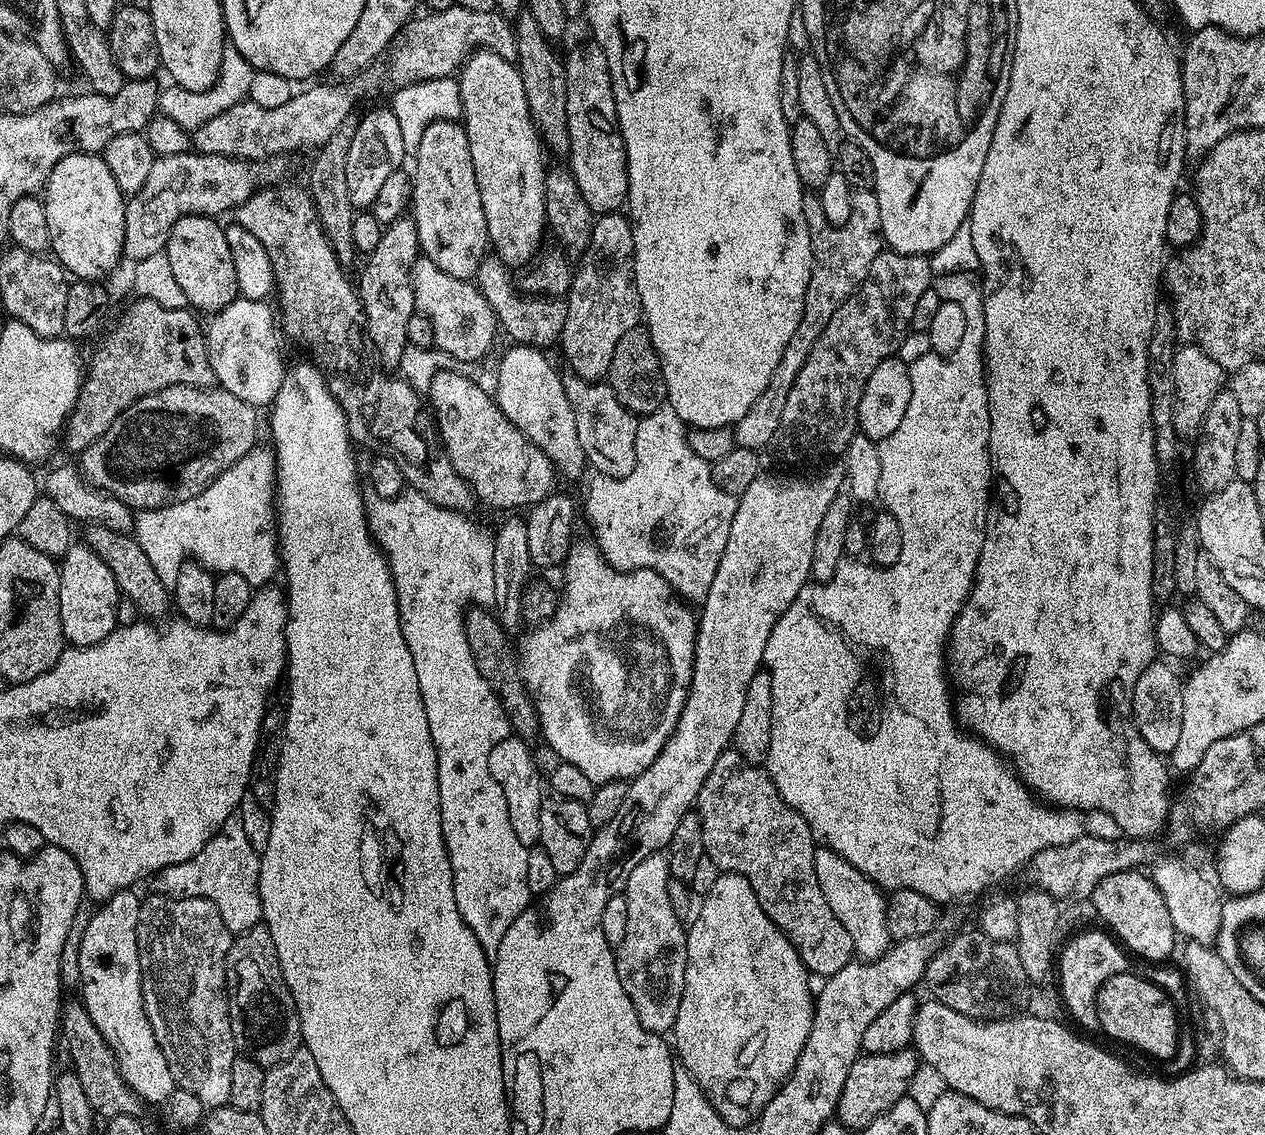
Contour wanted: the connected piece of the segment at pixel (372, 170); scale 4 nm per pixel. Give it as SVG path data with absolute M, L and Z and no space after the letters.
M391 107L376 108L355 121L354 138L350 142L350 154L346 154L346 190L350 194L353 209L371 209L378 189L386 183L390 174L401 171L400 164L406 159L402 146L402 130Z

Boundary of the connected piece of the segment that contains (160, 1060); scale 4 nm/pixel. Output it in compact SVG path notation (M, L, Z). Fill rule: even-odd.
M135 891L116 892L109 900L103 901L100 908L88 920L84 933L80 936L80 992L82 1003L90 1014L94 1026L106 1038L110 1050L114 1050L116 1064L130 1090L138 1093L141 1100L149 1105L163 1105L177 1089L174 1078L170 1074L170 1066L166 1066L166 1054L158 1046L158 1038L154 1038L154 1030L150 1030L150 1018L146 1018L146 1010L142 1002L142 978L140 977L140 955L138 954L138 914L142 903Z

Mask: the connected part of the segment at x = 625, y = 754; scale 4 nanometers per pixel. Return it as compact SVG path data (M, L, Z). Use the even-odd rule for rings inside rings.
M649 568L624 570L624 580L616 580L616 600L620 600L620 608L624 608L624 616L620 616L620 628L612 628L612 632L588 632L588 636L580 636L580 640L568 640L568 636L560 636L560 632L542 632L536 626L525 638L524 645L519 645L518 648L520 675L523 676L524 687L532 698L540 722L540 736L543 743L552 747L563 763L578 766L578 770L582 770L582 774L586 774L586 778L590 778L590 782L596 785L605 784L611 780L631 781L638 774L642 774L642 770L646 770L646 766L650 766L654 758L658 758L662 746L666 746L682 714L682 706L688 697L688 687L694 666L697 613L688 609L691 607L681 599L675 588L670 587L666 578L662 578L662 574Z

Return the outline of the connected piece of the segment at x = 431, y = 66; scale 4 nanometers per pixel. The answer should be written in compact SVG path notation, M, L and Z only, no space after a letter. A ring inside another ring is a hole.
M458 2L455 4L453 8L447 8L446 10L442 10L441 12L433 12L429 11L427 13L428 16L424 16L421 20L418 18L412 18L409 22L404 26L403 31L400 32L398 36L396 36L394 43L388 48L386 52L386 59L388 61L384 64L384 69L378 68L379 66L372 66L368 68L367 71L363 71L358 73L353 78L349 79L347 82L332 82L334 84L316 84L313 83L311 86L313 88L308 88L305 92L297 91L290 98L290 102L286 102L286 106L274 106L274 110L266 110L262 106L258 106L253 102L253 100L245 99L241 101L240 104L234 105L228 110L226 110L222 114L218 114L217 117L210 118L208 122L204 122L200 126L196 128L195 131L191 133L190 136L190 144L193 149L197 152L201 152L202 154L218 154L219 156L234 156L239 160L271 160L273 158L284 158L287 157L287 152L300 152L303 148L312 148L311 150L318 150L321 148L325 142L330 138L330 134L334 134L334 130L338 130L343 126L343 124L349 123L350 117L348 116L352 112L352 107L355 106L359 100L364 100L367 96L372 96L376 91L380 88L380 83L384 83L388 90L395 90L398 88L405 88L406 86L410 86L411 84L417 84L418 82L422 82L423 80L433 80L434 78L442 78L443 76L453 75L463 65L464 61L468 59L469 56L472 55L473 52L477 50L483 50L485 52L493 52L494 54L498 54L502 58L506 58L510 61L515 61L516 58L516 30L513 26L513 23L509 20L509 17L505 16L503 12L499 10L466 10L460 5Z

